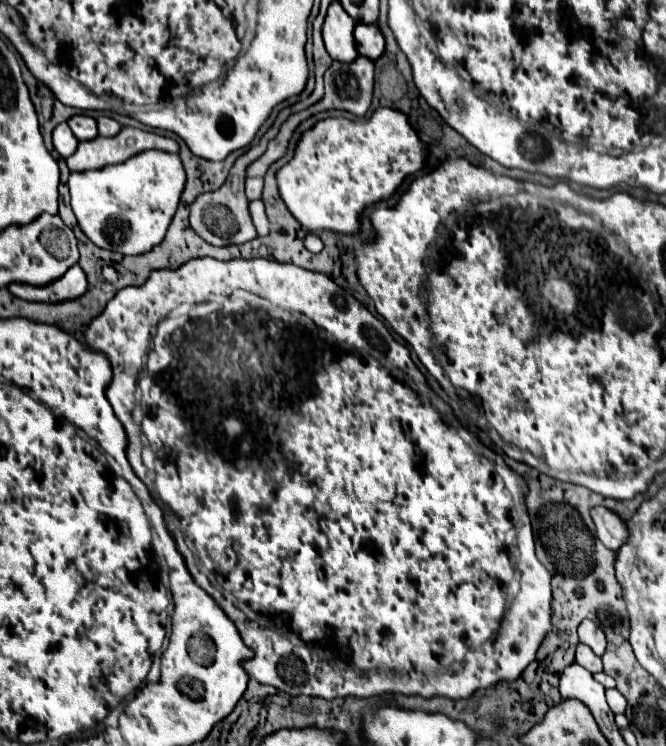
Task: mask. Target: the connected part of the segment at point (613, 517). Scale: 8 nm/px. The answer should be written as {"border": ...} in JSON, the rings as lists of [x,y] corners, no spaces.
{"border":[[[596,506],[592,508],[592,520],[598,528],[598,538],[606,548],[618,550],[622,544],[626,544],[628,528],[618,514],[604,506]]]}

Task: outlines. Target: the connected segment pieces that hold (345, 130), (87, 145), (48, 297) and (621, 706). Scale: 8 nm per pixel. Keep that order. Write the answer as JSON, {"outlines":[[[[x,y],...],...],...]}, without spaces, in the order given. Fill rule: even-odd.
{"outlines":[[[[378,108],[366,122],[326,118],[304,132],[294,158],[276,174],[280,196],[308,232],[358,232],[358,214],[366,204],[396,192],[408,172],[424,168],[428,148],[418,140],[408,118],[392,108]]],[[[122,128],[120,134],[116,134],[114,138],[94,138],[90,142],[80,142],[78,144],[78,150],[76,154],[72,154],[70,158],[66,158],[66,164],[70,168],[70,172],[86,172],[86,170],[100,170],[104,166],[110,166],[110,164],[120,164],[120,162],[126,162],[128,158],[144,152],[144,150],[166,150],[170,154],[178,154],[178,142],[172,140],[172,138],[164,138],[164,136],[158,136],[158,134],[152,134],[152,132],[144,132],[140,128]]],[[[74,264],[64,276],[46,284],[46,286],[28,286],[28,284],[10,284],[8,290],[28,302],[64,302],[78,298],[86,292],[86,274],[78,264]]],[[[608,688],[606,690],[606,700],[608,700],[608,706],[612,708],[614,714],[624,714],[624,710],[626,710],[626,698],[616,688]]]]}

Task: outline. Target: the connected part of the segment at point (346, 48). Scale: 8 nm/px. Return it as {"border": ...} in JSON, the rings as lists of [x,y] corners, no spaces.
{"border":[[[340,2],[330,4],[328,16],[322,26],[322,36],[332,60],[352,62],[358,56],[354,40],[354,20],[350,20]]]}

